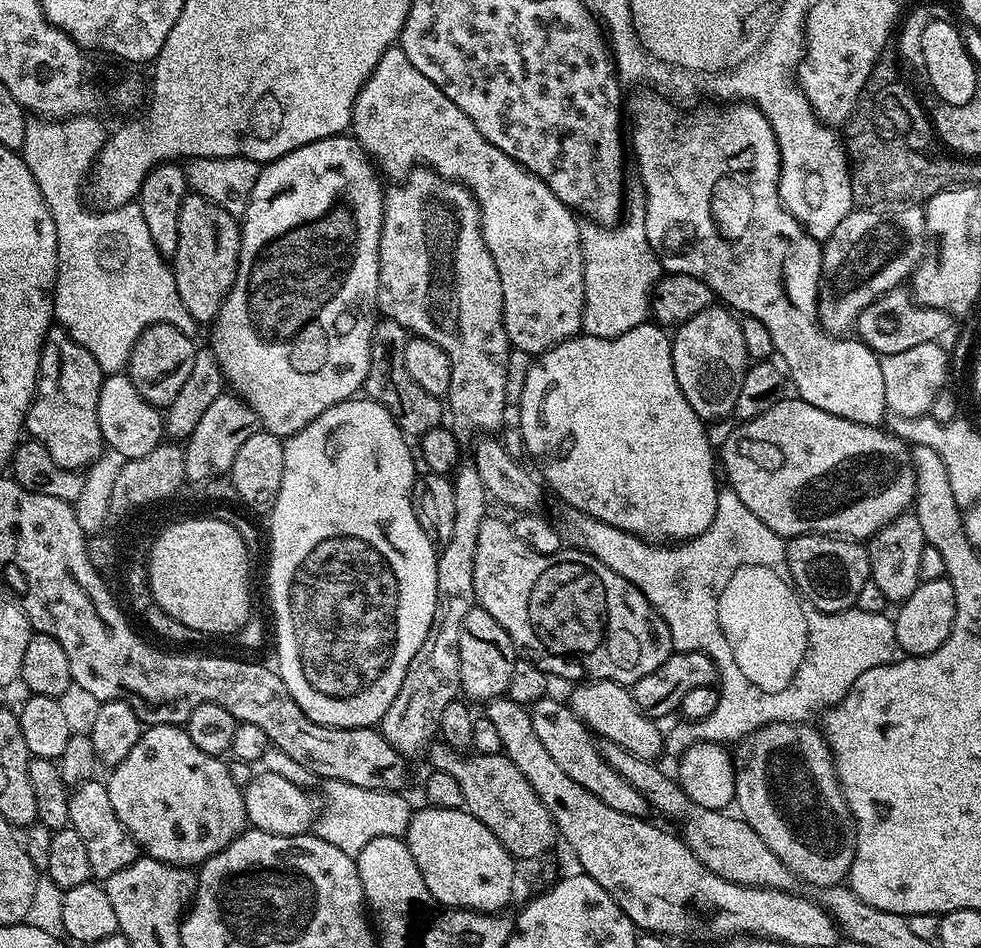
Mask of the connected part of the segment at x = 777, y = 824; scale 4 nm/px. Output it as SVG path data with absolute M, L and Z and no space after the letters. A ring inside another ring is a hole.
M778 722L777 724L767 724L758 730L754 730L749 736L739 741L734 748L734 763L736 765L736 799L735 807L740 807L739 815L746 823L752 827L754 834L758 834L758 838L762 838L762 842L766 842L766 846L770 846L770 850L774 850L774 854L778 854L778 858L784 865L790 869L792 875L797 881L813 884L816 890L832 888L836 884L844 884L848 878L848 872L852 868L854 862L854 854L856 853L856 842L858 833L856 830L856 820L852 816L852 807L848 804L848 800L844 796L844 792L840 788L840 779L836 773L836 758L830 750L830 746L824 741L824 733L819 727L811 728L813 725L808 722L791 724L790 722Z

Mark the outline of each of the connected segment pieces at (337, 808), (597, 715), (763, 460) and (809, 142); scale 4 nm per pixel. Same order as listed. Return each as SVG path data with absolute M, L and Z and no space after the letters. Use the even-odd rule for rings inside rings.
M337 780L323 781L322 787L324 800L322 796L322 811L317 815L314 832L330 842L330 846L338 846L342 854L355 858L369 842L374 842L374 838L407 837L414 805L404 794L366 790L366 786L350 786L350 782Z
M594 680L577 683L573 688L576 689L572 692L572 700L570 699L572 713L595 733L597 737L609 740L610 742L618 742L618 746L630 750L630 754L638 754L638 758L643 760L656 760L664 752L664 732L662 728L656 725L659 723L653 717L647 716L637 706L631 691L625 685L615 684L613 680Z
M781 398L776 401L774 406L770 406L770 410L766 410L766 414L758 414L758 418L737 423L735 425L737 428L725 438L724 445L721 448L719 445L718 448L718 460L722 465L723 475L724 472L728 475L727 483L734 490L734 494L738 494L738 498L742 498L742 502L746 502L747 508L755 516L762 518L762 522L766 522L766 526L770 526L770 530L774 530L774 534L785 538L813 534L835 534L841 538L864 542L878 530L885 528L894 518L898 518L903 512L907 512L913 507L916 499L916 468L912 464L909 445L883 427L850 422L846 418L826 414L826 410L818 410L818 406L810 406L810 402L805 400L791 399Z
M748 76L748 81L751 82L752 88L746 93L747 99L755 103L756 107L760 108L764 112L764 117L770 122L770 126L774 130L776 135L776 141L780 147L780 201L784 203L784 208L790 215L797 220L806 231L814 237L814 239L821 242L828 240L834 234L834 230L838 230L838 224L842 222L842 218L846 218L854 210L854 201L852 199L852 174L850 171L850 161L848 159L848 153L845 145L842 143L841 137L838 135L835 127L829 126L816 115L816 111L810 106L810 102L804 96L804 93L800 91L799 87L793 86L792 88L788 84L784 84L781 88L768 88L770 86L770 76Z

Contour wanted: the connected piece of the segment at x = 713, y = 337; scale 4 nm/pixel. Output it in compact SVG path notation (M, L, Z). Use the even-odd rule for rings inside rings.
M713 306L694 314L694 318L690 318L675 329L672 336L672 357L674 378L678 378L682 394L686 394L686 402L694 406L694 414L698 414L705 422L720 420L723 416L731 417L734 402L738 402L738 394L742 390L744 374L750 367L746 354L746 341L742 338L742 326L737 313L724 306Z

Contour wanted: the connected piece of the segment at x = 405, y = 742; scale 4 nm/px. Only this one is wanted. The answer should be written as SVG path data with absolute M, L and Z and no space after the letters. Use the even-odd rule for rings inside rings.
M470 462L461 463L454 473L454 534L450 542L439 549L436 565L438 566L438 598L426 642L422 650L414 654L414 662L402 678L398 698L390 702L390 710L381 718L378 730L405 758L413 758L427 753L430 745L437 739L442 713L446 706L461 695L460 659L458 658L458 638L462 634L462 622L466 614L476 604L474 594L474 550L478 546L478 530L489 515L490 497L478 470Z

